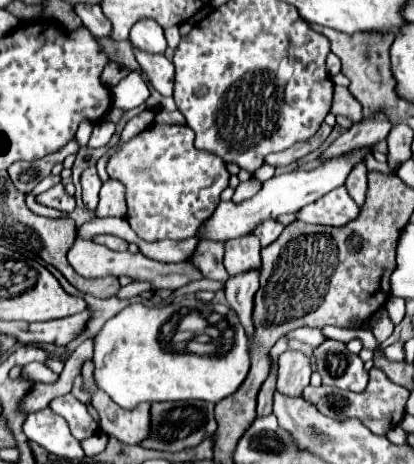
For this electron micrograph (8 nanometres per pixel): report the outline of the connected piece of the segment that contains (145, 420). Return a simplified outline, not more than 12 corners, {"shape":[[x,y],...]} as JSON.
{"shape":[[92,361],[80,369],[100,429],[138,445],[148,433],[150,403],[122,409],[96,385]]}

